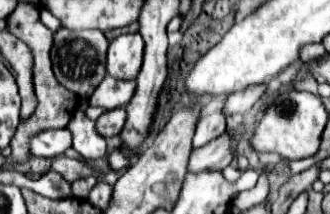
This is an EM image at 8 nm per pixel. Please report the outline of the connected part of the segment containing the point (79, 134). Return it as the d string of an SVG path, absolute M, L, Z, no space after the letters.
M76 111L70 125L72 147L88 161L102 157L106 153L106 139L96 131L96 121L92 121L84 111Z

